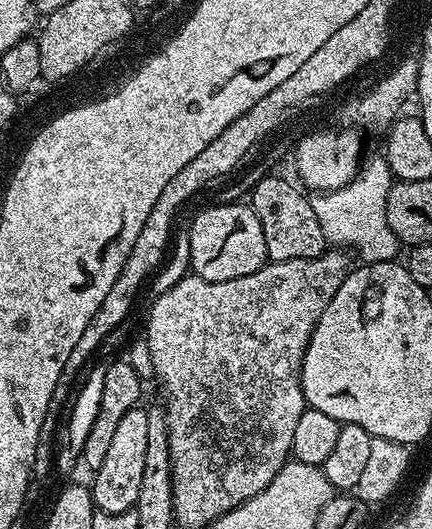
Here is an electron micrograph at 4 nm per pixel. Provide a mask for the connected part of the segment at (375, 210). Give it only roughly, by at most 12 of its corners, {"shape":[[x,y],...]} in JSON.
{"shape":[[366,158],[348,185],[311,206],[328,246],[367,263],[401,243],[385,219],[393,174]]}

